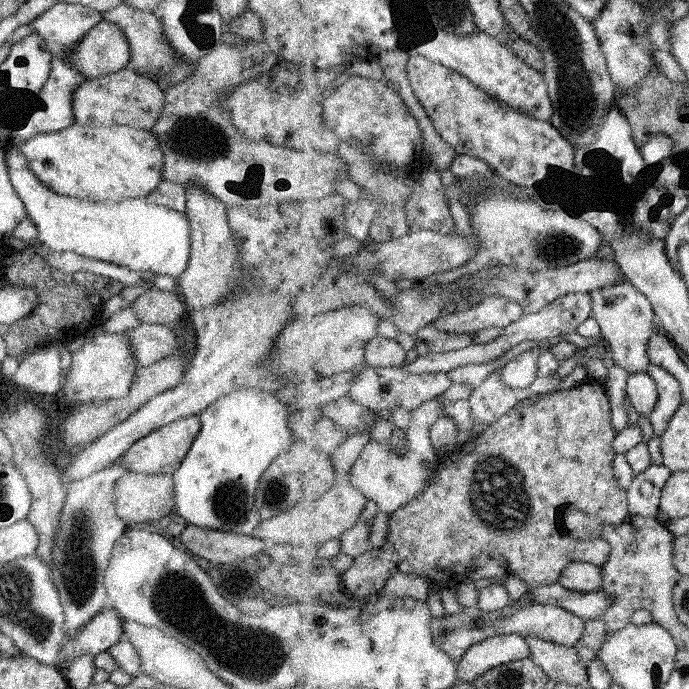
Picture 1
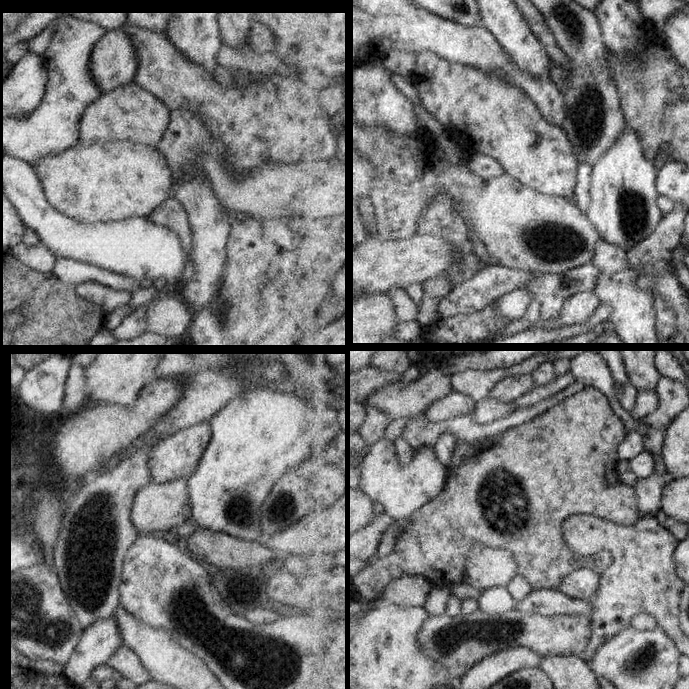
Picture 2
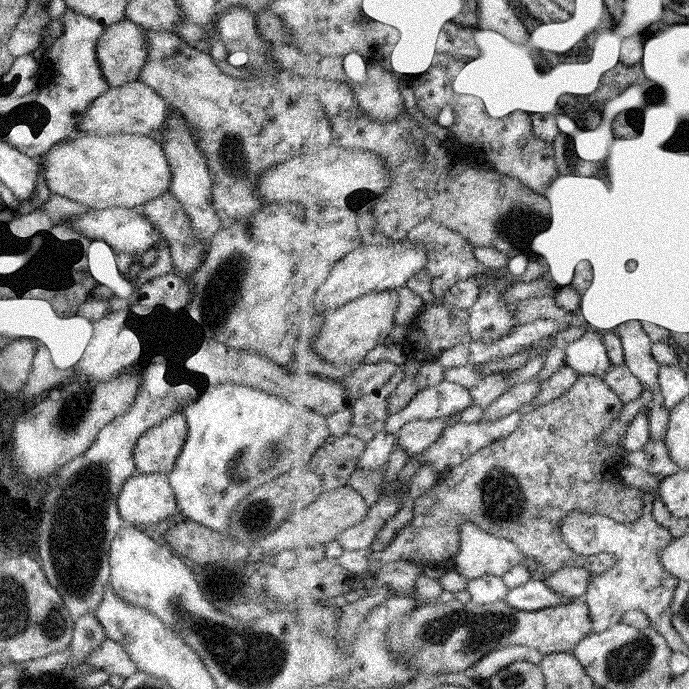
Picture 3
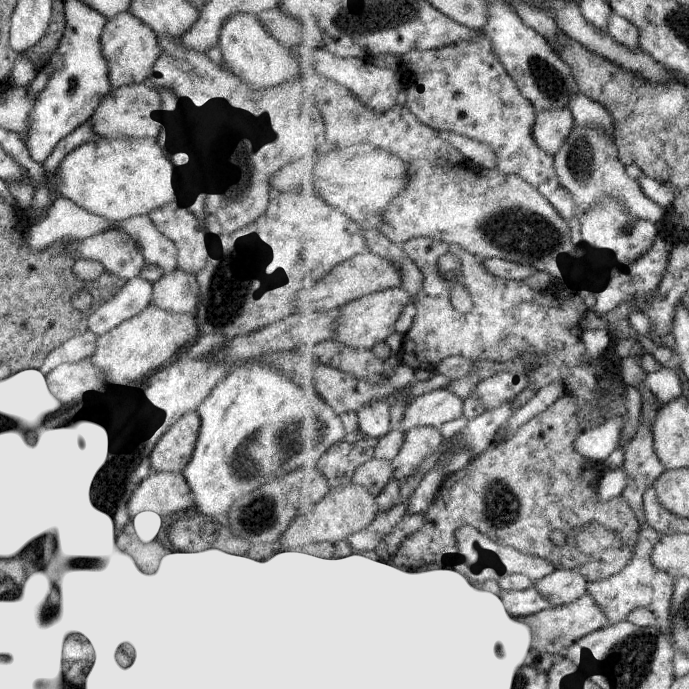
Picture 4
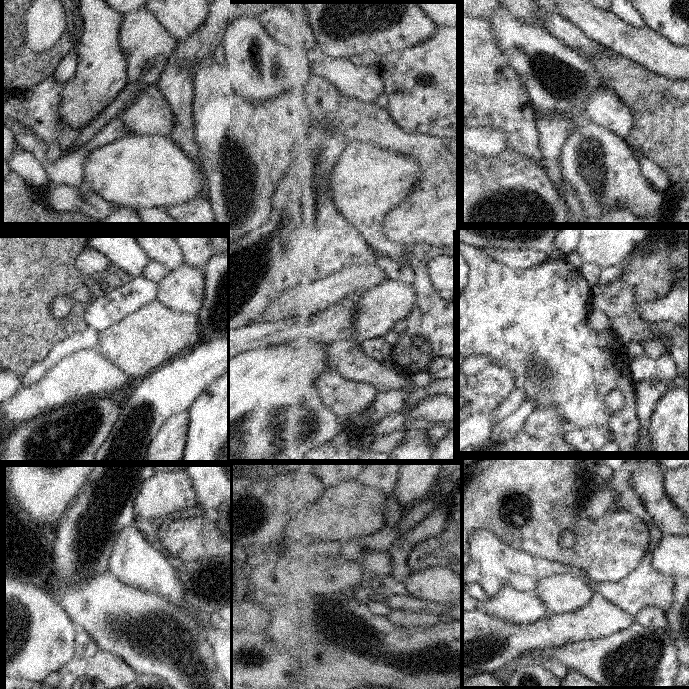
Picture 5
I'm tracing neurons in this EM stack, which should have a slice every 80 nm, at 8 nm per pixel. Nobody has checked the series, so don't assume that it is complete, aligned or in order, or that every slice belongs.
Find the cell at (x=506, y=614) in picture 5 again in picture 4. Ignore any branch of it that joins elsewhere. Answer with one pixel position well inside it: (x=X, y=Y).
(x=520, y=604)

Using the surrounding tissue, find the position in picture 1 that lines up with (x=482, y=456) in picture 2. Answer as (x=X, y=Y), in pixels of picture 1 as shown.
(x=477, y=450)

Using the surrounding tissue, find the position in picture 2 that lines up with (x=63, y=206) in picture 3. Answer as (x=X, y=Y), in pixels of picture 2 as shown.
(x=71, y=226)

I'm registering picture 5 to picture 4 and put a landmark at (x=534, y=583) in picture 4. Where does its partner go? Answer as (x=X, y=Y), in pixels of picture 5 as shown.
(x=542, y=583)

